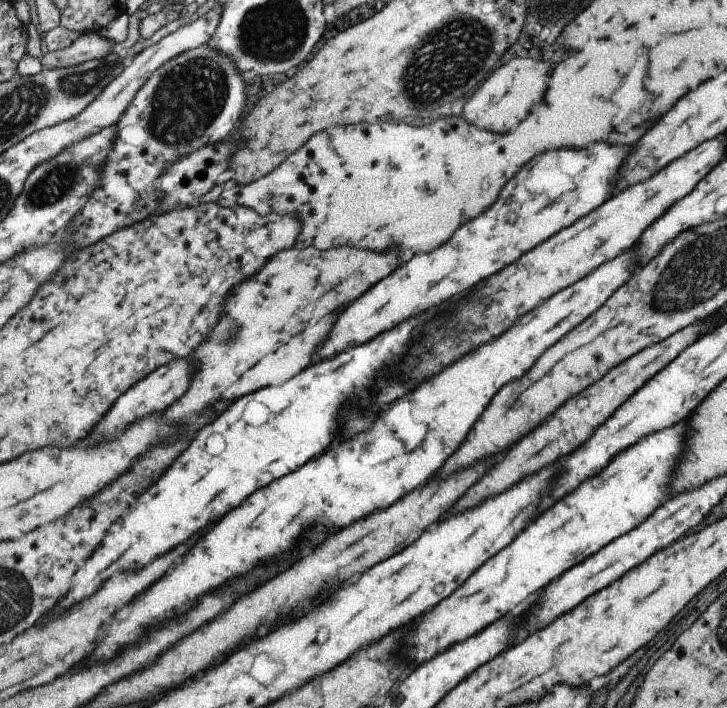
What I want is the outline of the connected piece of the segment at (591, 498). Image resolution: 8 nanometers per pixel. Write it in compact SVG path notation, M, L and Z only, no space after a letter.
M688 419L641 438L564 500L547 504L546 508L554 506L538 516L508 548L482 564L482 568L478 568L478 572L474 572L474 576L470 576L452 596L442 600L438 608L426 612L426 616L406 632L402 638L406 650L400 660L412 658L416 664L422 664L452 644L478 634L482 628L506 616L514 606L522 604L530 594L541 591L554 578L580 564L614 538L642 524L642 520L672 494L669 482L676 474L678 464L684 462L682 455L687 450L686 423Z

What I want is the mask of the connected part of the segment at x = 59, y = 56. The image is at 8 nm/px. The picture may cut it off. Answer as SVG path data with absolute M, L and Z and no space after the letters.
M98 32L84 33L70 46L57 51L49 51L42 59L44 69L73 67L83 62L101 59L111 52L112 43L102 38Z

